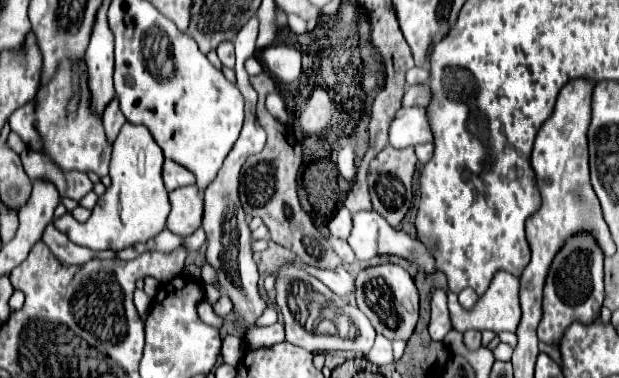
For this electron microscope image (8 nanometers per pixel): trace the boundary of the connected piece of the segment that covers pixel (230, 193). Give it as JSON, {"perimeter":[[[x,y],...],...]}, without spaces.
{"perimeter":[[[251,18],[245,28],[239,30],[237,38],[233,40],[235,44],[235,54],[237,54],[237,66],[235,66],[235,74],[237,74],[237,88],[245,98],[245,124],[241,130],[241,136],[237,140],[237,144],[233,146],[233,150],[229,152],[229,156],[225,158],[217,178],[207,186],[205,190],[205,200],[203,200],[203,230],[207,234],[207,252],[205,258],[207,262],[215,268],[217,272],[217,288],[223,296],[227,296],[233,302],[233,310],[235,310],[235,318],[233,324],[241,330],[241,334],[245,336],[245,332],[255,326],[257,318],[265,312],[267,302],[263,300],[263,296],[259,294],[257,282],[259,282],[259,274],[257,274],[257,266],[253,262],[251,256],[251,230],[245,222],[245,214],[243,208],[239,208],[239,170],[243,166],[243,162],[247,160],[247,156],[257,154],[263,150],[265,144],[265,130],[257,124],[257,116],[255,116],[255,104],[257,104],[257,92],[251,88],[249,84],[249,74],[243,68],[243,62],[251,56],[255,56],[255,40],[257,40],[257,30],[259,30],[259,20]]]}

